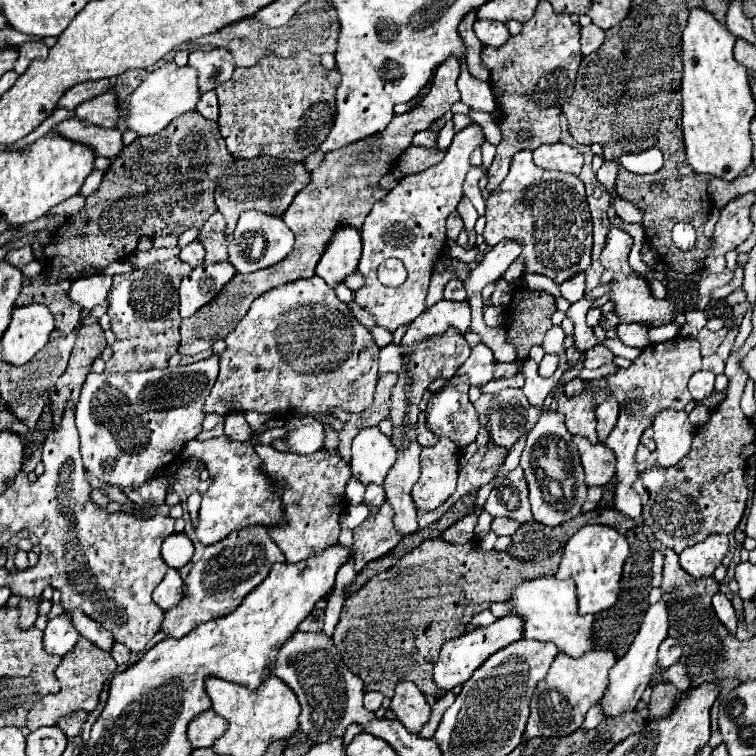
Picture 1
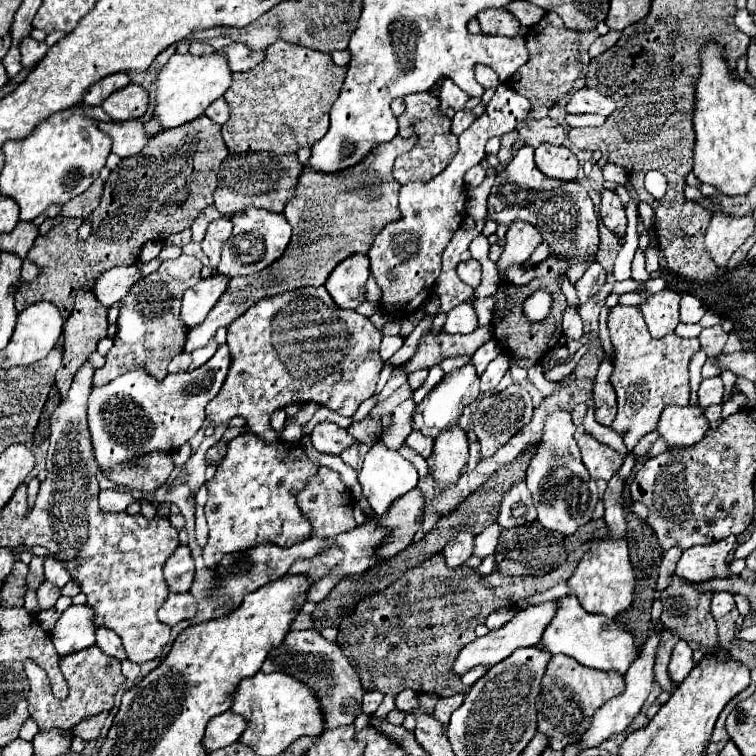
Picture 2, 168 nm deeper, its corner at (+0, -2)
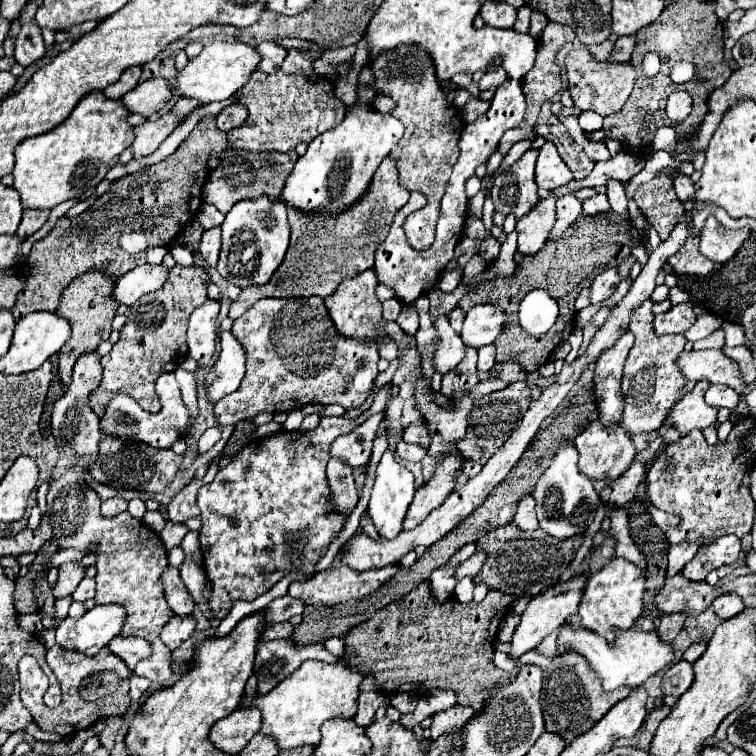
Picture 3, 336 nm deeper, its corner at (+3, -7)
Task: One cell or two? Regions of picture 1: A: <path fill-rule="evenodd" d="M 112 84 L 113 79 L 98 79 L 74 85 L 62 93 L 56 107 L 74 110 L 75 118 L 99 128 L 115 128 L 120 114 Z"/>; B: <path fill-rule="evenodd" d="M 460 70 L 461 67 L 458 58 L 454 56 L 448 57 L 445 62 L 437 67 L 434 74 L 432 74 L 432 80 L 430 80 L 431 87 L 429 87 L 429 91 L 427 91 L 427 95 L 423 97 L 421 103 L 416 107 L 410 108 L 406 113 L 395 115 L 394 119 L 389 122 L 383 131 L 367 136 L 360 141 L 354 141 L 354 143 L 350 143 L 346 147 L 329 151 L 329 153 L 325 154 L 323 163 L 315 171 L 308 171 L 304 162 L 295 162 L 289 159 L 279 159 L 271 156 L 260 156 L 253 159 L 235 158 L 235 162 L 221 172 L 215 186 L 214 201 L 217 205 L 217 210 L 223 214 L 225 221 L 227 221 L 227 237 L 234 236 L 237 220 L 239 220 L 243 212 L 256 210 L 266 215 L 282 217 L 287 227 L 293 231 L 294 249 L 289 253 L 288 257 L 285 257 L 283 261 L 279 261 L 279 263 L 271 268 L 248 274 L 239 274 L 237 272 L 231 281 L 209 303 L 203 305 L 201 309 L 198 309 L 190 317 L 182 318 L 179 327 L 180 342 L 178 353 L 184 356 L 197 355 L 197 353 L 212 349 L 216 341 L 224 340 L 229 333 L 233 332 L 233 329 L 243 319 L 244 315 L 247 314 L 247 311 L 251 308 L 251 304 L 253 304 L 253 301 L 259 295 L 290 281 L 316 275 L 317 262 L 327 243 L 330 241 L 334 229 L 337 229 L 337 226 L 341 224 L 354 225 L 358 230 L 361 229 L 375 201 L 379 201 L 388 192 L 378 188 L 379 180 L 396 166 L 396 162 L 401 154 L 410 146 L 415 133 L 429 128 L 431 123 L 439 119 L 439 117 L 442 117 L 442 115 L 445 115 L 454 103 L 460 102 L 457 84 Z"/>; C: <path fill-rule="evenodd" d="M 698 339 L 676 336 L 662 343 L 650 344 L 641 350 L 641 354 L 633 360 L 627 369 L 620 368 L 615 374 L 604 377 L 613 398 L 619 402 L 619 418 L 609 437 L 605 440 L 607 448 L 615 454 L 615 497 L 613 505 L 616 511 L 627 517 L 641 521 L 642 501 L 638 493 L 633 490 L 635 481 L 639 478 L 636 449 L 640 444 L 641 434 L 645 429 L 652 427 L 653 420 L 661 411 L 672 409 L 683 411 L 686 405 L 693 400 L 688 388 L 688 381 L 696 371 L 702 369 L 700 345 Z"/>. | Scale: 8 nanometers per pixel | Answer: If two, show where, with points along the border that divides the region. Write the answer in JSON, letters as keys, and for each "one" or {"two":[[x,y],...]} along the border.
{"A":{"two":[[110,89],[84,100],[73,109]]},"B":{"two":[[311,172],[310,181],[292,199],[282,216]]},"C":"one"}

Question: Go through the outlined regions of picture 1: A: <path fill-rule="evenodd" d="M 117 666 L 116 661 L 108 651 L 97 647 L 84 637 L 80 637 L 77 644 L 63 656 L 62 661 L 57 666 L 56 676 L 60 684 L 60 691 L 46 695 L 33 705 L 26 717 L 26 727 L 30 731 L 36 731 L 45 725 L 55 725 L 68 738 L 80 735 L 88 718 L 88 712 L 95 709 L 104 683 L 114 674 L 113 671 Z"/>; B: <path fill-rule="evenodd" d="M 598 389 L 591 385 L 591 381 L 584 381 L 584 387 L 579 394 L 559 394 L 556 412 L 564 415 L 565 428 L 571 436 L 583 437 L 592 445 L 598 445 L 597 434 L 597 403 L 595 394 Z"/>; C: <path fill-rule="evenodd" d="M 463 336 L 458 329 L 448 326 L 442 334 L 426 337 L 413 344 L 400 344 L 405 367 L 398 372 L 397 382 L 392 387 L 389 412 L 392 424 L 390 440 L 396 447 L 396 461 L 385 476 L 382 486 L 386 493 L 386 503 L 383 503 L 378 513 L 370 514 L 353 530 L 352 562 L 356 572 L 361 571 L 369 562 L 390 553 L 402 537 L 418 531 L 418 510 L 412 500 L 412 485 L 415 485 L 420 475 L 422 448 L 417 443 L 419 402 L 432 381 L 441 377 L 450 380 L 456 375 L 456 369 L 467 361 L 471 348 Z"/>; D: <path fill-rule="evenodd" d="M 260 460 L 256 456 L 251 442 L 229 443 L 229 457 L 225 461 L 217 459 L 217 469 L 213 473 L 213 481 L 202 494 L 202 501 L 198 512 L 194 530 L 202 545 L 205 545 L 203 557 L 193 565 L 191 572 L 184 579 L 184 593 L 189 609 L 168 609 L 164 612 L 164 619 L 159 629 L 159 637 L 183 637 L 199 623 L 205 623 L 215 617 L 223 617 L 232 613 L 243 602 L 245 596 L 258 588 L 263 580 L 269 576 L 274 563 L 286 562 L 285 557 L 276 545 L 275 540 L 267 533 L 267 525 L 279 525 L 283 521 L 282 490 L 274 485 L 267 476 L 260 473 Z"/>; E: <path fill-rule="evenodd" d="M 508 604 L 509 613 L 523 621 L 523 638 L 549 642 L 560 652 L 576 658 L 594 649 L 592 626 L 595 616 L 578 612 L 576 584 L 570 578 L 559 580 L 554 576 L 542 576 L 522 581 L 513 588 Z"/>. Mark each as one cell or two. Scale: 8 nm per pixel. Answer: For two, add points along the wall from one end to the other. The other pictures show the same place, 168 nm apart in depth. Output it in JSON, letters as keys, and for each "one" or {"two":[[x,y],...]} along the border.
{"A":{"two":[[87,712],[82,709],[71,711],[63,715],[56,722],[56,725]]},"B":"one","C":{"two":[[387,502],[391,509],[392,526],[402,536]]},"D":{"two":[[265,526],[263,524],[249,524],[236,528],[218,541],[206,546]]},"E":"one"}

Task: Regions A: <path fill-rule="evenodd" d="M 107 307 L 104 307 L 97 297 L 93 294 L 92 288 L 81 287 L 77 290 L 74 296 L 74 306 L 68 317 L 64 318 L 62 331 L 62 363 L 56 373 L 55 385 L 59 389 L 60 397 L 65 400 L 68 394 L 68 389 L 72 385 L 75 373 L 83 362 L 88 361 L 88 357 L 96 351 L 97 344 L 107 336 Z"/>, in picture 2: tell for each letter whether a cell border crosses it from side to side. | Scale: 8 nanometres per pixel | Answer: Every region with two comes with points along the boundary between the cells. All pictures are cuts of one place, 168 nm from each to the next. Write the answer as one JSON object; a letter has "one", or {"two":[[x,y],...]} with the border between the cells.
{"A":"one"}

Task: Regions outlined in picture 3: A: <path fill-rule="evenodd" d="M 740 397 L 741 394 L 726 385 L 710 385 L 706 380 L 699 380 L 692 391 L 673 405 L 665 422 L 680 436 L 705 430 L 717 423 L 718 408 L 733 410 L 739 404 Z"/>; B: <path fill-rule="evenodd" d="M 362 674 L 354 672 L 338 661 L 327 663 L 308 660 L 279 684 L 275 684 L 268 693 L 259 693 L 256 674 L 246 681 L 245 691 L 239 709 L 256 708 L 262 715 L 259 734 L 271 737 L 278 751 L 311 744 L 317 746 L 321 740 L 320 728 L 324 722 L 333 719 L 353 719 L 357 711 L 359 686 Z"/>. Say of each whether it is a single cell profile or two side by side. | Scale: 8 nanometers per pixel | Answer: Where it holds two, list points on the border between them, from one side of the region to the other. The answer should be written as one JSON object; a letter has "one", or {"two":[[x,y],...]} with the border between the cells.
{"A":{"two":[[711,385],[704,393],[704,400],[716,409]]},"B":"one"}

